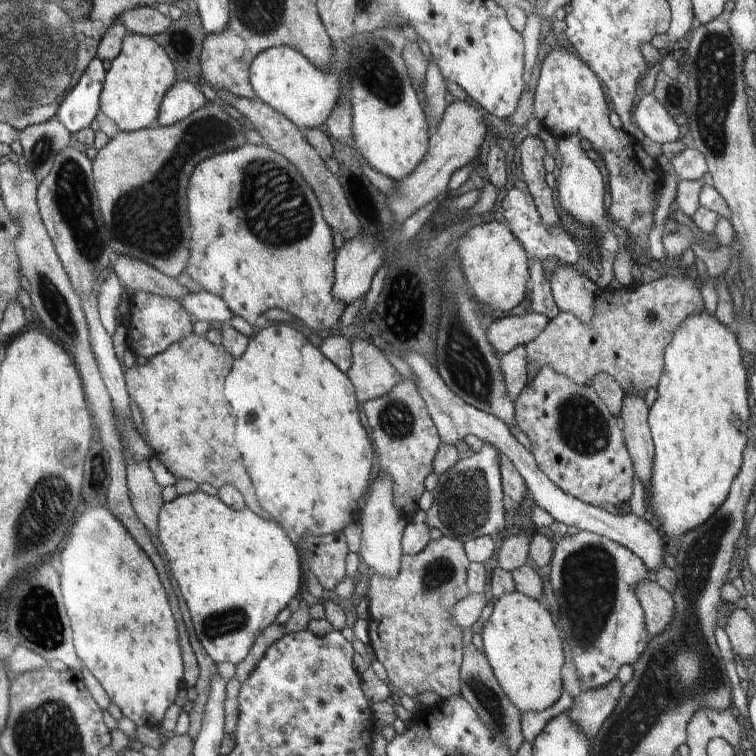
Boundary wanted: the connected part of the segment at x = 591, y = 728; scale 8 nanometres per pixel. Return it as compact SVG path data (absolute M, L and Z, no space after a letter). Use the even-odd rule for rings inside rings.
M616 677L605 687L583 689L575 698L573 707L566 712L579 724L589 740L598 734L604 721L616 708L623 686L623 682Z

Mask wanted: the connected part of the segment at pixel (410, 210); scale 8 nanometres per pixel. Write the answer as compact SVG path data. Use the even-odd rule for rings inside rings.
M455 100L448 105L442 120L430 134L429 149L425 158L421 160L412 175L397 183L397 188L392 195L386 195L397 225L402 226L409 216L432 200L442 199L447 192L450 176L479 156L479 152L487 143L486 136L486 120L482 111L476 107L474 100L469 103Z

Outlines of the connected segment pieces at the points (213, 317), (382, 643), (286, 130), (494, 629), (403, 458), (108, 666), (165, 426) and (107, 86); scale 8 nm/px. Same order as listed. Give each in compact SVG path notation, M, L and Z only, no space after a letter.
M204 289L198 293L181 296L177 301L188 314L194 314L197 320L204 320L204 322L226 323L230 321L231 316L234 316L219 296Z
M442 537L437 540L431 540L422 552L409 555L403 553L401 558L401 567L399 573L396 577L383 577L382 575L377 575L372 573L371 579L369 581L369 589L365 597L364 611L365 615L369 620L369 644L374 649L375 658L382 663L382 666L386 669L388 678L391 684L396 688L400 689L408 696L417 700L417 697L421 692L426 692L426 690L436 692L438 696L442 699L454 696L454 694L461 694L460 688L460 677L459 672L461 669L461 664L463 663L463 644L462 644L462 631L461 628L451 619L452 609L456 606L457 602L460 602L463 598L466 598L469 592L469 586L467 585L467 570L470 566L470 560L468 560L467 554L463 549L463 544L457 540L452 540L452 538Z
M218 91L217 95L220 100L234 106L240 114L243 114L247 119L247 125L255 128L265 140L265 144L274 152L285 156L298 169L298 172L304 177L304 180L310 184L310 188L314 188L314 194L322 206L322 216L324 220L330 224L330 228L334 234L342 234L345 241L355 239L360 232L360 222L354 220L354 212L350 210L342 185L325 163L325 159L320 156L319 152L301 135L298 127L290 122L283 114L277 110L270 108L264 104L258 97L250 100L244 97L234 96L228 91Z
M504 593L482 629L484 654L510 702L522 713L545 711L564 694L562 666L566 649L552 613L537 600L519 593Z
M400 379L386 396L370 399L360 406L370 424L371 443L379 463L379 475L386 473L393 480L393 503L402 518L415 514L425 491L424 480L433 472L433 460L441 438L417 386L410 379Z
M106 506L88 507L76 518L66 536L60 560L64 604L72 622L76 654L81 664L92 672L123 716L130 718L138 727L158 728L164 713L184 687L184 665L177 624L168 608L168 598L156 567L128 529L112 516Z
M192 333L179 343L170 345L162 354L149 358L144 365L124 369L125 385L131 399L141 408L144 415L149 434L148 444L157 452L158 460L161 460L177 479L194 480L196 484L208 483L218 490L224 485L232 485L243 496L247 508L256 516L274 521L260 506L250 475L244 470L242 457L234 442L232 408L222 394L224 380L234 364L234 359L222 345L214 346L206 337Z
M138 33L125 36L119 55L105 74L100 110L118 124L120 131L134 132L157 125L164 95L177 81L173 60L153 38Z

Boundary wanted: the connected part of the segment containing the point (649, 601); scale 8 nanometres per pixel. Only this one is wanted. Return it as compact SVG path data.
M648 580L637 587L637 597L644 609L647 631L651 637L661 635L674 620L673 596L660 585Z

